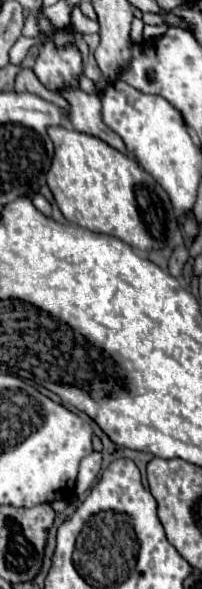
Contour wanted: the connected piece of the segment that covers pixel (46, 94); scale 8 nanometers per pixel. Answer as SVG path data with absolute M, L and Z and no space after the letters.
M22 68L18 72L18 76L16 76L16 92L32 92L32 94L36 94L36 96L52 102L52 104L56 104L62 110L66 108L66 102L62 98L58 98L58 94L54 94L52 90L46 90L30 68Z

